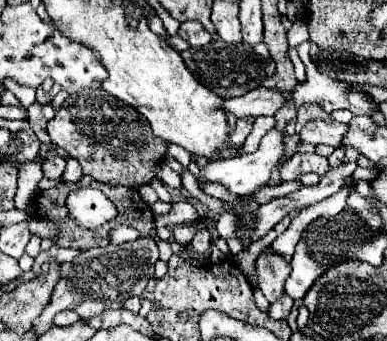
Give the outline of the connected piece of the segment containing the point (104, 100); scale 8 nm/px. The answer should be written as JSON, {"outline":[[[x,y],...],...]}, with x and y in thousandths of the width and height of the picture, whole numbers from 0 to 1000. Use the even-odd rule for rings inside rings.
{"outline":[[[264,258],[181,276],[119,381],[145,428],[176,440],[181,457],[207,475],[217,510],[284,545],[357,551],[382,540],[398,522],[403,481],[429,446],[429,416],[393,393],[382,352],[341,311],[279,282]]]}

